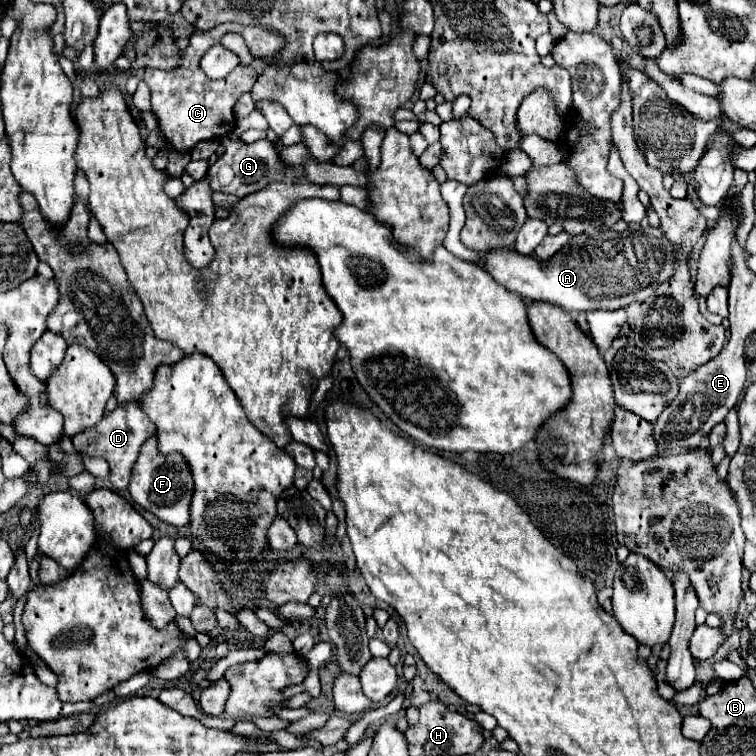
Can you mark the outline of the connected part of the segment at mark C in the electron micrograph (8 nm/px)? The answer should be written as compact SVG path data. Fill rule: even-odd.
M220 24L208 32L196 30L190 36L190 46L182 52L182 64L174 72L160 72L146 68L144 70L144 82L148 84L152 92L152 112L158 118L158 126L164 134L164 138L172 144L178 152L190 152L198 142L226 136L236 128L234 118L234 104L244 94L250 92L258 74L252 66L238 66L234 68L226 78L222 80L210 80L200 70L200 58L202 54L222 40L226 34L228 24Z

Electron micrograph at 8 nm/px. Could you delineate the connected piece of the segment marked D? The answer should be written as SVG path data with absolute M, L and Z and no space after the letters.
M126 402L126 404L118 404L112 412L106 412L96 426L88 428L80 436L74 436L72 444L74 444L76 452L80 452L80 454L104 458L110 464L110 482L112 482L112 486L116 490L126 490L132 466L134 466L134 462L138 458L138 452L140 452L140 446L150 436L154 436L154 432L156 432L156 426L138 408L138 404L136 402Z

